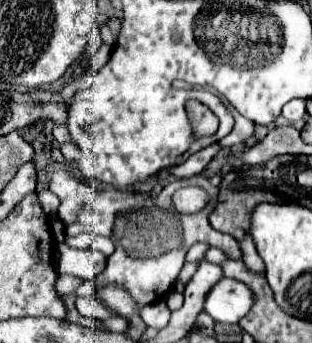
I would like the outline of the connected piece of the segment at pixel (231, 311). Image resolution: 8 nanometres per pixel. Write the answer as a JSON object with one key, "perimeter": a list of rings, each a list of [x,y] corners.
{"perimeter":[[[219,279],[211,291],[205,295],[205,303],[203,303],[203,313],[211,315],[213,321],[217,323],[239,323],[247,313],[249,313],[249,307],[253,305],[253,293],[239,281],[235,279]]]}

